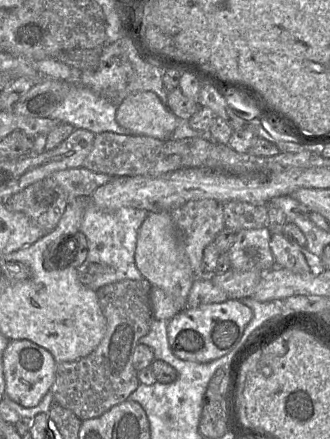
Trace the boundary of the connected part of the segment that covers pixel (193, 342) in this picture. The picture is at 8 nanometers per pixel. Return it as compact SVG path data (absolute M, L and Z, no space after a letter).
M227 299L222 303L185 308L168 321L167 336L172 353L186 361L206 363L221 358L238 343L246 326L253 317L253 311L237 299Z

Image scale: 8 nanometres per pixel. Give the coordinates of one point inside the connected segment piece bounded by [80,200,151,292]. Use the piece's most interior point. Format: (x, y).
(112, 236)

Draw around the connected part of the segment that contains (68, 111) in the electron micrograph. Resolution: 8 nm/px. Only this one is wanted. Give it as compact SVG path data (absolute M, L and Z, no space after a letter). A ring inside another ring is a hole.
M72 85L63 101L49 118L86 129L94 134L114 132L132 135L116 121L117 104L94 93L83 85Z

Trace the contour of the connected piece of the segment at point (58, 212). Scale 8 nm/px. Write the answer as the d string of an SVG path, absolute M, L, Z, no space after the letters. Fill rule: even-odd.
M51 177L39 180L4 200L8 208L24 213L45 233L57 226L68 202L67 192Z

